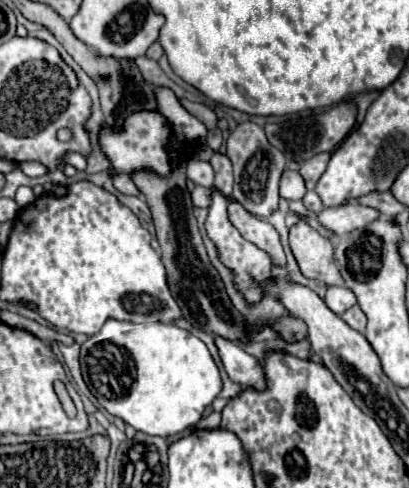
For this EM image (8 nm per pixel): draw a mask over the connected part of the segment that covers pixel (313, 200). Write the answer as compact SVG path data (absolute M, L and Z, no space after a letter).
M307 191L307 193L305 193L303 205L305 205L309 211L313 211L313 213L319 213L319 211L323 209L323 203L321 203L321 199L319 199L319 195L317 195L315 191Z

